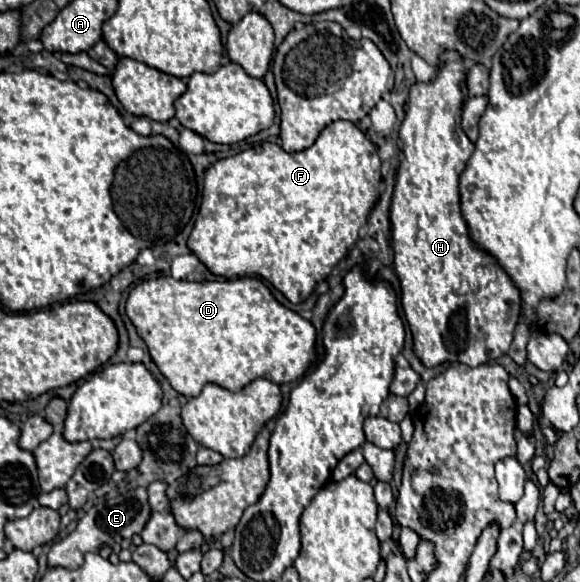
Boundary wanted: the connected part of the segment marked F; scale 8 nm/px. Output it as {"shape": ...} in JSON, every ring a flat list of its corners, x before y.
{"shape":[[337,120,333,124,329,124,319,138,315,140,315,144,307,150,289,154,285,152,281,146,273,144,273,142,263,142,257,148,249,148,239,152,237,156,231,158,223,158,217,160,207,172,205,172,205,190,203,190,203,202,201,202,201,210,195,222,195,228,189,236,189,248,193,250,193,254,213,272,225,278,235,278,235,276,259,276,263,280,269,280,277,290,281,290,289,302,299,304,305,302,309,298,309,294,315,290,315,286,325,280,329,276,329,272,333,270,333,266,349,252,349,248,357,242,359,238,359,228,367,222,367,216,373,208,373,204,377,202,377,194,379,194,379,182,381,182,381,158,377,154,377,146,369,140,369,136,357,128,357,124,353,122,345,122,345,120]]}

